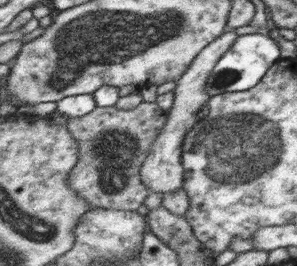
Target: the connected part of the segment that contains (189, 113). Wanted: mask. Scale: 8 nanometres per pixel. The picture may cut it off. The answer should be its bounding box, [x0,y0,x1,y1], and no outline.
[140,32,239,194]

